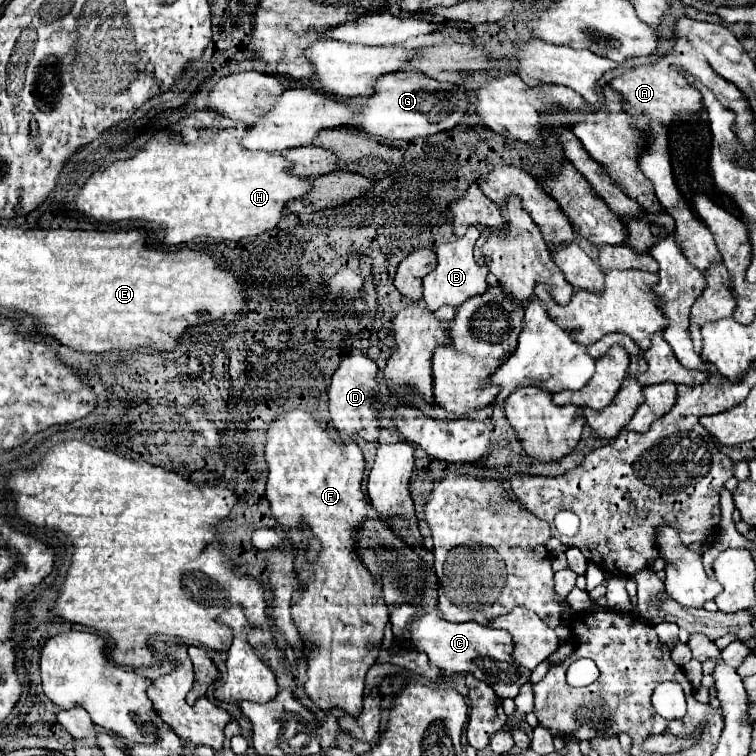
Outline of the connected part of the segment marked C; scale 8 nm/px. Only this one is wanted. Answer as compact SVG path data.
M400 605L390 609L390 623L396 637L404 637L408 633L408 639L402 639L402 645L408 649L416 649L428 655L430 665L440 667L444 673L474 673L474 677L486 681L492 685L498 697L516 697L518 695L518 683L516 681L504 681L492 673L494 663L512 663L512 635L508 631L498 631L488 625L478 625L476 621L468 623L450 623L444 617L440 617L438 607L418 607L418 605Z

